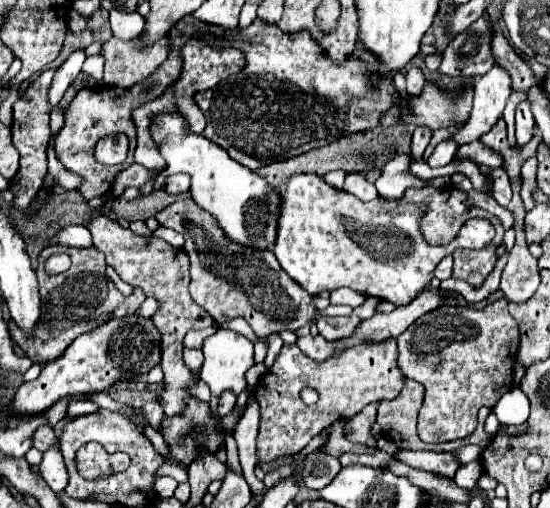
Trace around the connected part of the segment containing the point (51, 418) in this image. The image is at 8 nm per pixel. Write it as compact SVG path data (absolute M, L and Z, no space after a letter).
M88 392L84 394L74 394L74 396L66 396L65 398L58 401L52 408L48 409L43 413L48 420L48 424L51 427L54 427L59 421L70 421L74 418L66 416L66 410L70 400L86 400L88 396L91 396L93 392Z

